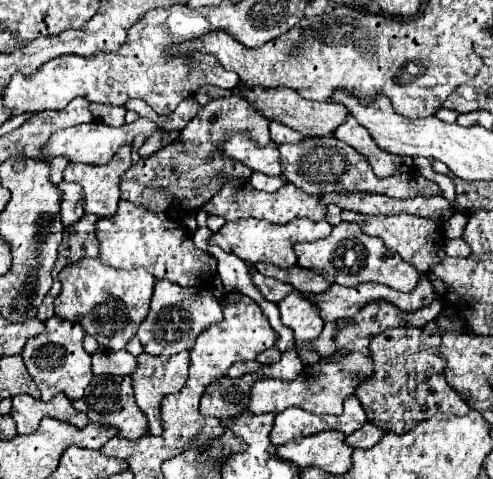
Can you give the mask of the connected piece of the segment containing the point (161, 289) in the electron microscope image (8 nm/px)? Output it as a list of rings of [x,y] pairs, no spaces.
[[[157,280],[149,302],[149,314],[139,326],[137,338],[143,344],[143,352],[151,356],[173,356],[181,350],[191,350],[195,338],[213,322],[221,322],[221,304],[207,288],[181,288],[167,280]]]

